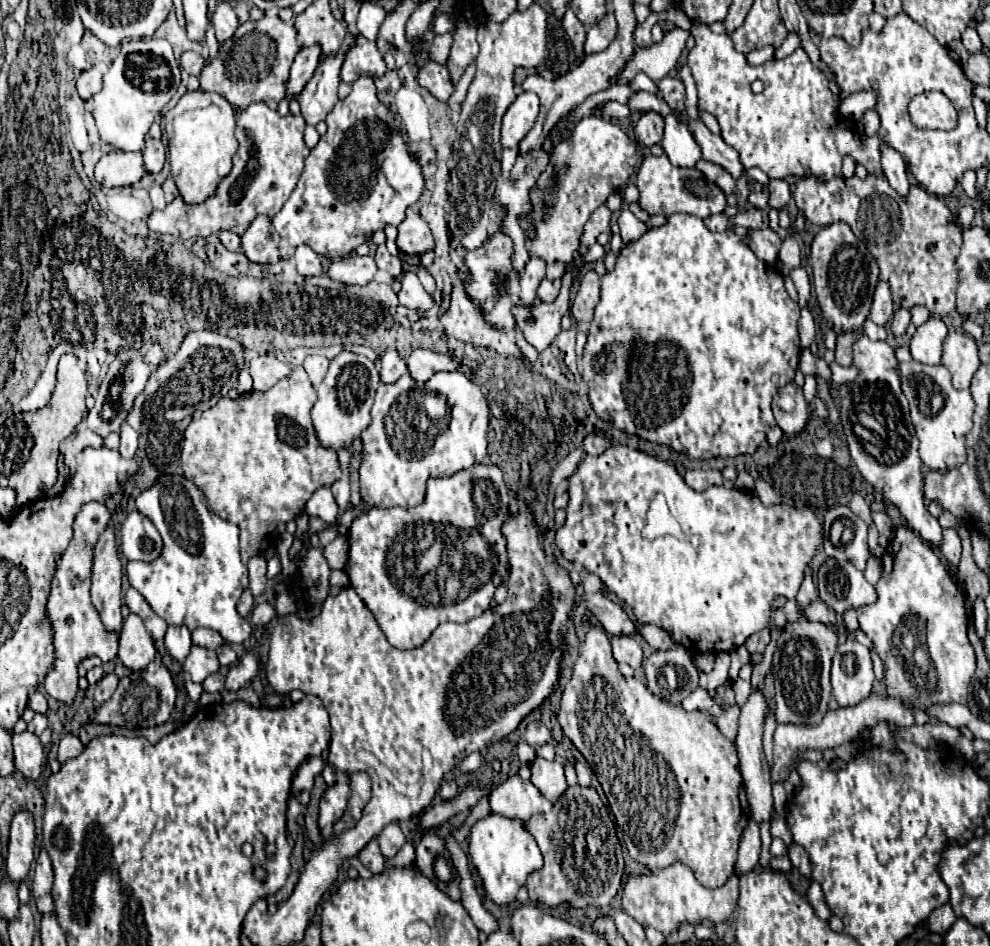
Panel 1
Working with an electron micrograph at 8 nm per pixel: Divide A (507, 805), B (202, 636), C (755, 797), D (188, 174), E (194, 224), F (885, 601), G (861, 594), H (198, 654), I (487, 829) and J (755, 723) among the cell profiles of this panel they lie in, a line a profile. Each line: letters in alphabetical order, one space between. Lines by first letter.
A
B
C J
D
E
F
G
H
I

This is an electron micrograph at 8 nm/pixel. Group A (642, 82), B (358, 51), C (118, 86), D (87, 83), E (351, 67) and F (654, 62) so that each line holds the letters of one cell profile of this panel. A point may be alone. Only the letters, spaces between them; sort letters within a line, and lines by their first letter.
A
B E
C
D
F

